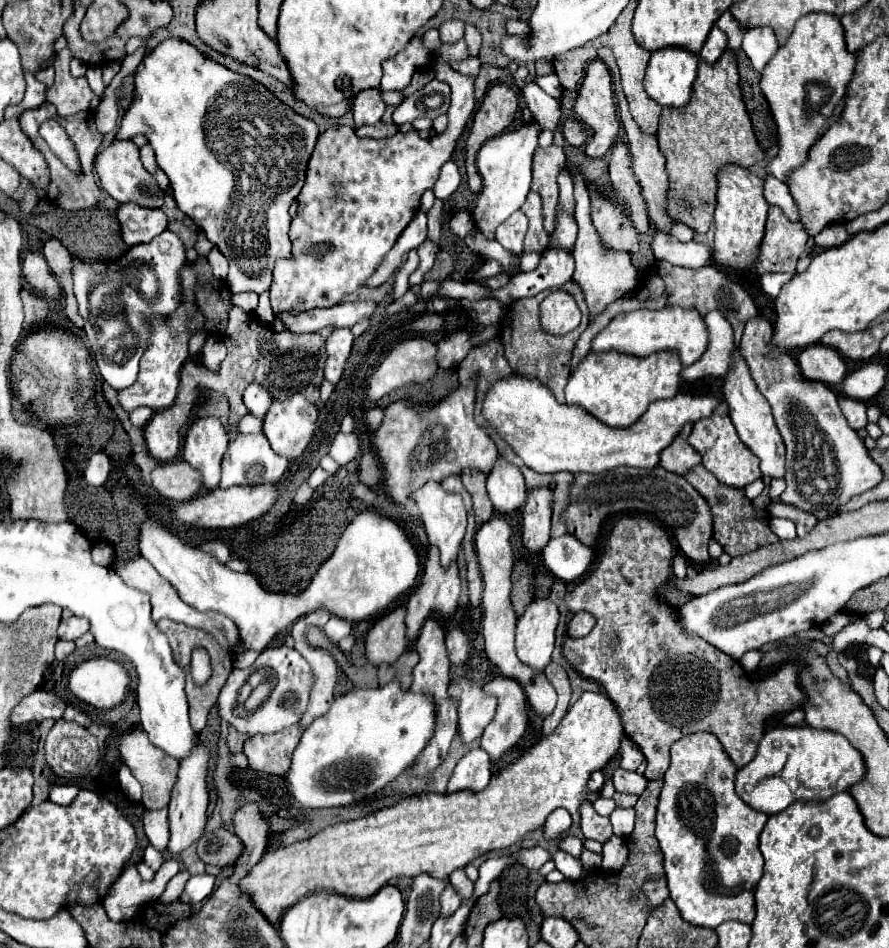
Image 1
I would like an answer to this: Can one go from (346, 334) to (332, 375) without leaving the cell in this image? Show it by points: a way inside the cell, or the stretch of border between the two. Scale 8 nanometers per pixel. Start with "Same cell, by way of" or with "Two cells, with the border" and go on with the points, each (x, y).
Same cell, by way of (336, 373)

